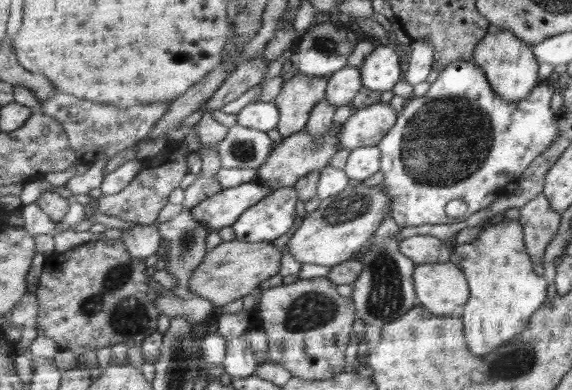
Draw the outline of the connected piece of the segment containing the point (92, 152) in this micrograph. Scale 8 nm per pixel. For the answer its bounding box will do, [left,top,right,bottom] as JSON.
[40,90,170,165]

